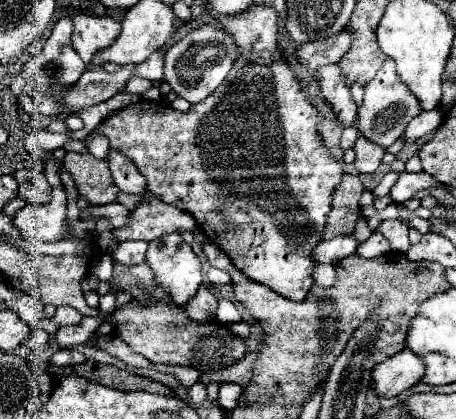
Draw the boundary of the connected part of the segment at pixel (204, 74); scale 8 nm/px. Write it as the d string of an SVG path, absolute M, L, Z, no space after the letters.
M205 24L191 30L179 42L175 42L165 54L165 82L173 92L191 104L205 100L227 76L235 58L239 58L239 46L223 28Z

